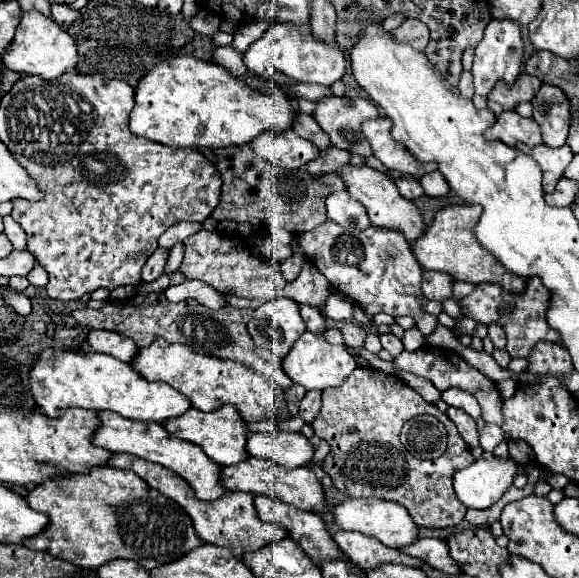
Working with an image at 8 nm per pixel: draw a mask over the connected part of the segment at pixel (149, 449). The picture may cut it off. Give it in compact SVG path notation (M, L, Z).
M99 413L99 415L103 417L103 429L99 429L99 433L95 433L95 445L103 447L111 453L129 453L139 459L159 463L159 465L175 471L195 489L195 495L201 501L217 501L229 493L229 489L225 489L221 485L221 465L207 459L203 449L199 449L195 443L175 439L171 433L167 433L167 429L163 425L127 421L125 417L119 417L117 413Z

